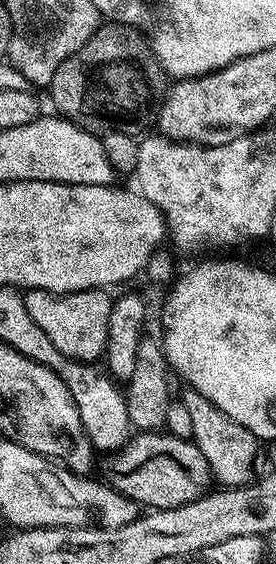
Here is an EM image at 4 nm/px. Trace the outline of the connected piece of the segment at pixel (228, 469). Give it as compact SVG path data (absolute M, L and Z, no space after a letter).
M186 389L180 395L184 409L192 417L192 441L204 453L204 461L208 461L208 469L215 484L227 487L244 487L255 478L254 462L260 459L260 441L244 425L232 421L228 413L216 409L212 401Z

